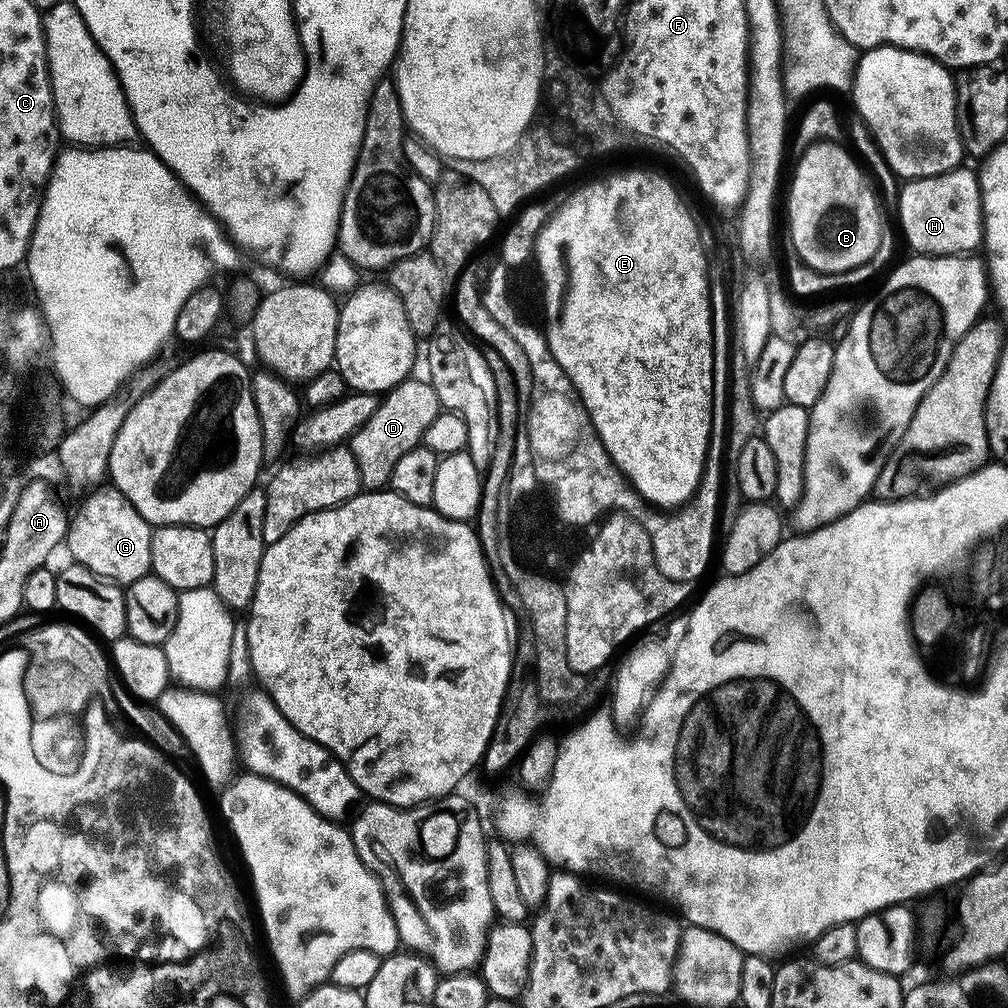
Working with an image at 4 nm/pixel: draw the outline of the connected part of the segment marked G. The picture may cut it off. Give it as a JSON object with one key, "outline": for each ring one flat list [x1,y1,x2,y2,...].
{"outline":[[100,486,89,491,87,493,89,496,81,502,76,516,74,512,68,525,66,548,68,544,68,552,72,555,71,559,75,563,86,566,86,570,121,586,127,586,152,572,152,534,154,528,146,518,142,518,142,514,138,514,136,507,116,487,104,487]]}

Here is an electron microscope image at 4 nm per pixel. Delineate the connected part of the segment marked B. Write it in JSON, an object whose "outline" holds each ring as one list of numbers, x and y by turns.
{"outline":[[812,142,803,149,804,157,796,164,796,173,792,176,792,189,788,192,788,232,792,235,792,248,797,252,799,263,810,268,815,273,827,274,830,272,845,272,851,268,857,268,867,262,874,254,874,250,878,250,878,242,880,241,880,229,882,221,880,221,880,208,876,205,876,196,872,193,872,188,868,185,868,180,864,177,862,169,856,165,856,160,844,148,839,148,840,144,836,142]]}

